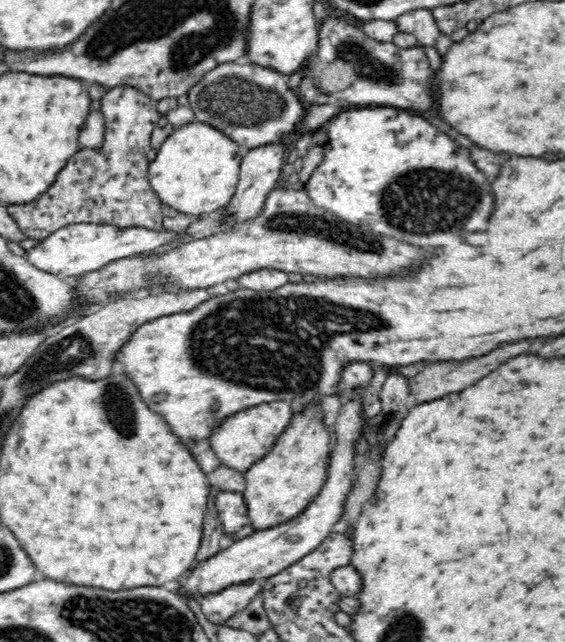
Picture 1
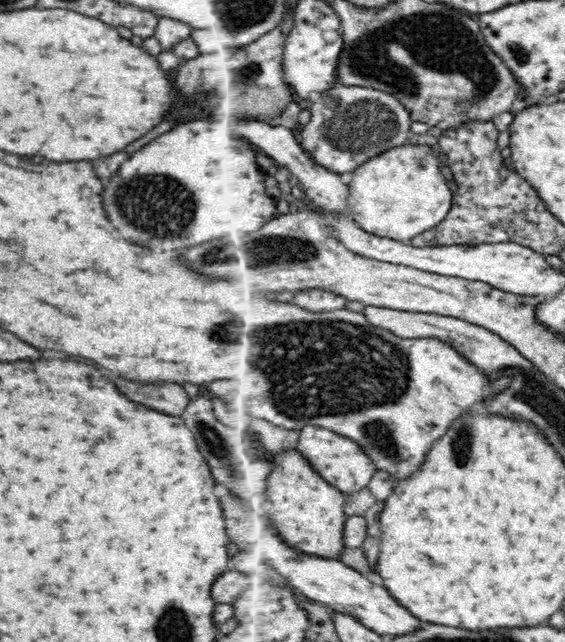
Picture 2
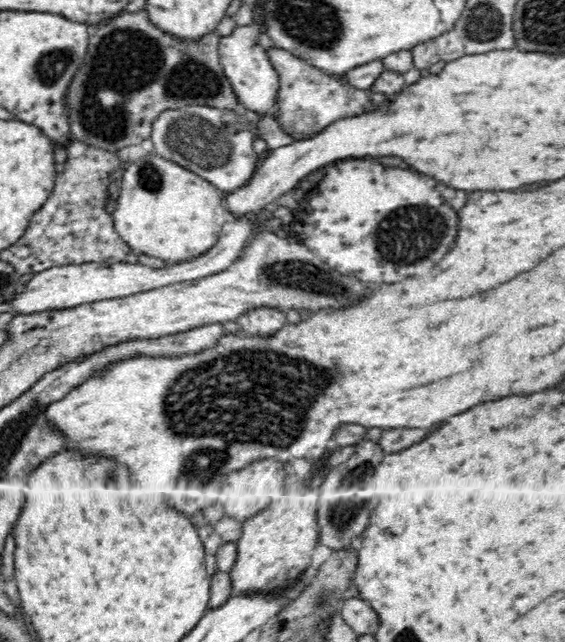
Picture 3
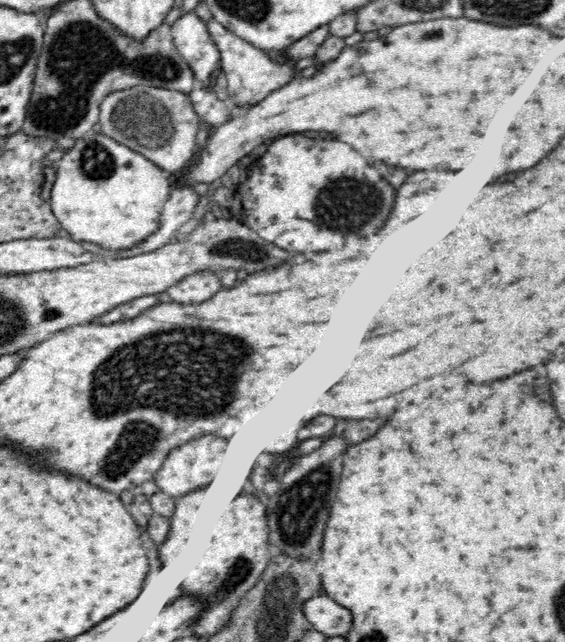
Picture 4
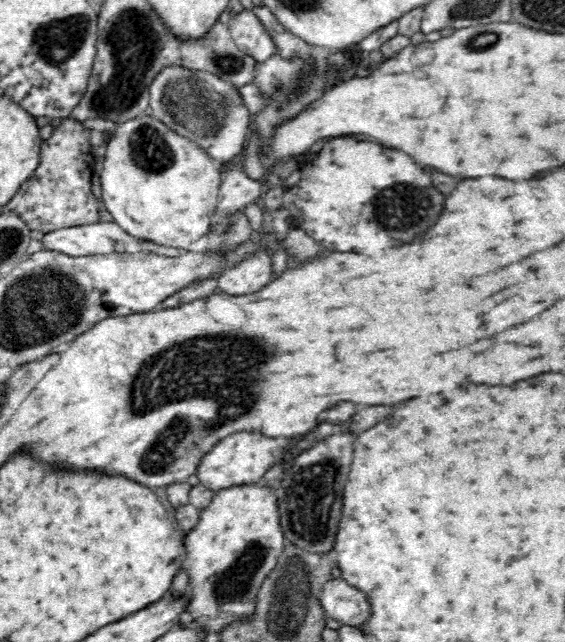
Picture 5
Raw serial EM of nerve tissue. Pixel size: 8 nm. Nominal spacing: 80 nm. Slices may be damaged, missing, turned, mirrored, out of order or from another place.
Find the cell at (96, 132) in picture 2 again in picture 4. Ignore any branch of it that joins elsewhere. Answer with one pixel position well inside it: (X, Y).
(449, 94)

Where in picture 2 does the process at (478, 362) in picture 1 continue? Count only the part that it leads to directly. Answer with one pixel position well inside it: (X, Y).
(170, 399)

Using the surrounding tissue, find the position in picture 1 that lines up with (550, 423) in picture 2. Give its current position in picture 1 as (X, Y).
(29, 392)

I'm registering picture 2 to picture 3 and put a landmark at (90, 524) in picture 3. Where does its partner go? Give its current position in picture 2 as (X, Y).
(505, 493)

